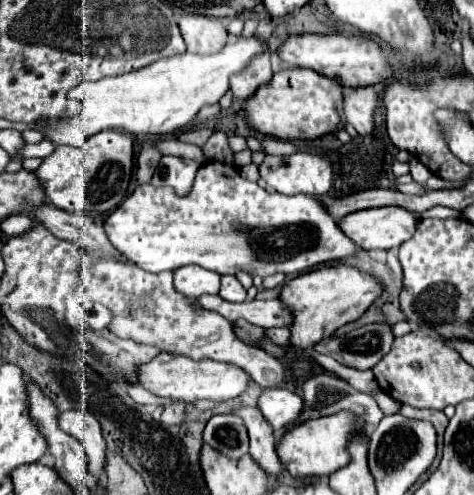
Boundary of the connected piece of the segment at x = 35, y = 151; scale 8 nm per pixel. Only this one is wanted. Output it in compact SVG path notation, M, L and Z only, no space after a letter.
M46 139L42 141L42 143L38 143L38 145L26 145L24 149L22 149L22 157L24 159L28 159L28 157L48 157L50 153L54 151L54 145L50 145Z

